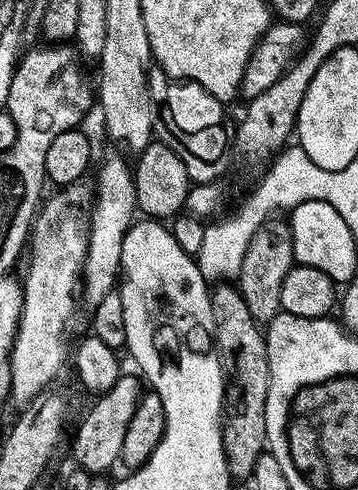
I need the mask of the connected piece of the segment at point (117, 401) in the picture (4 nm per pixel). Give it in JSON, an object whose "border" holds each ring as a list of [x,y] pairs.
{"border":[[[120,374],[117,382],[108,392],[102,393],[99,400],[83,416],[79,429],[75,432],[75,441],[71,444],[70,455],[75,463],[92,474],[103,474],[106,468],[117,464],[121,454],[121,442],[125,442],[125,430],[129,430],[129,418],[133,418],[133,410],[137,410],[141,389],[138,375]]]}

